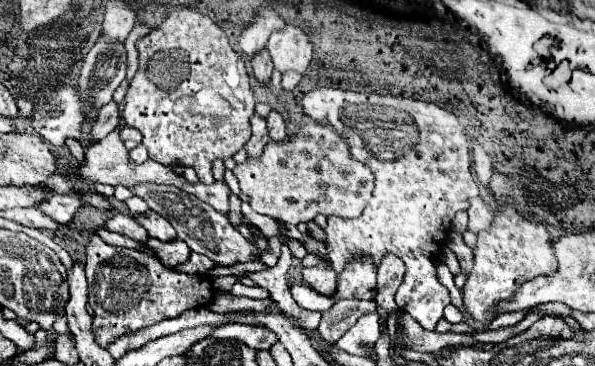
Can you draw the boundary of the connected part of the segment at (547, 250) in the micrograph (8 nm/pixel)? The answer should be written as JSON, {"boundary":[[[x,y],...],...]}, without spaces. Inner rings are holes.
{"boundary":[[[504,205],[494,213],[490,227],[478,233],[478,243],[474,247],[474,267],[466,285],[462,287],[464,309],[480,323],[492,321],[492,309],[502,301],[510,301],[522,283],[540,275],[552,275],[556,269],[558,261],[546,227],[542,223],[528,221],[512,205]]]}

